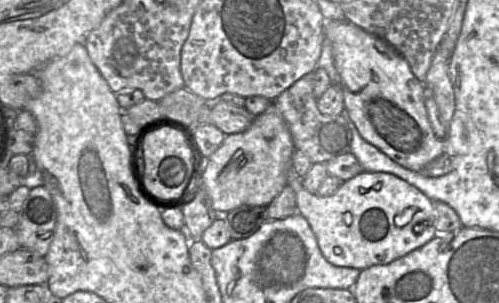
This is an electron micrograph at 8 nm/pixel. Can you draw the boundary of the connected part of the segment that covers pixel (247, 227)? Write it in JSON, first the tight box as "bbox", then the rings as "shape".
{"bbox":[226,206,268,240],"shape":[[[240,206],[228,212],[226,221],[232,240],[248,238],[268,221],[267,207]]]}

